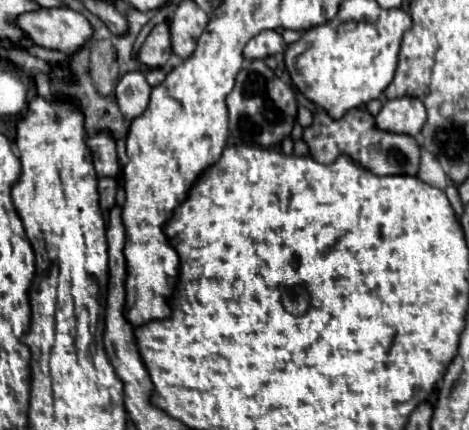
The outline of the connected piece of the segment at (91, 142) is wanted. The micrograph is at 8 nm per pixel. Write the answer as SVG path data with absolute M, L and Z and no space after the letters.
M96 133L86 141L86 147L92 153L92 165L98 177L116 177L120 171L116 157L116 141L112 141L110 133Z

